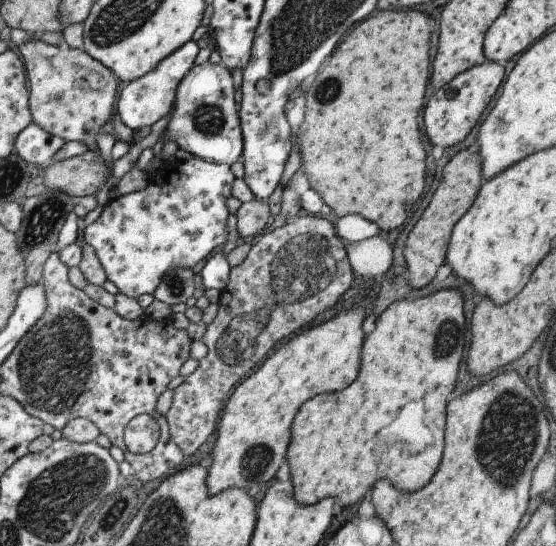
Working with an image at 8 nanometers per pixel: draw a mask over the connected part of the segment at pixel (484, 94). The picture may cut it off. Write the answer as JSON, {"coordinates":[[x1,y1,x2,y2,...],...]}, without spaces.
{"coordinates":[[484,61,480,65,459,73,446,85,434,90,422,111,424,135,428,137,428,141,439,149,460,143,476,125,478,117,494,97,498,85,502,83,502,77,504,77,503,63]]}

